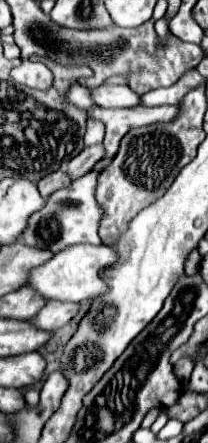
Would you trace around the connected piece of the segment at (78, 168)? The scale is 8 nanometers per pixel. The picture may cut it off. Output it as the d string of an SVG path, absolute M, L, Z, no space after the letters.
M92 145L92 147L84 147L74 159L70 159L68 163L68 177L74 181L78 177L82 177L84 173L88 173L100 159L104 157L104 147L102 145Z

